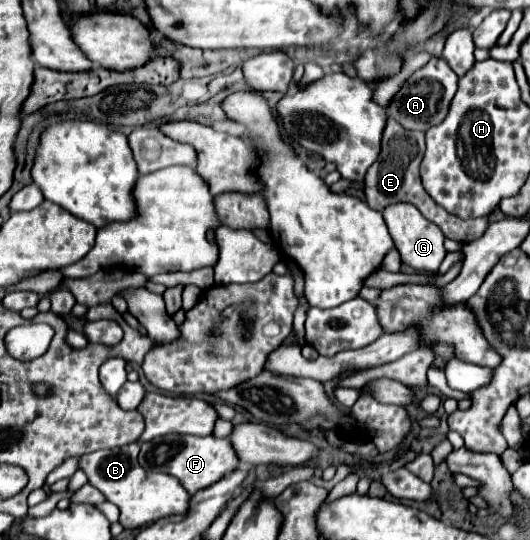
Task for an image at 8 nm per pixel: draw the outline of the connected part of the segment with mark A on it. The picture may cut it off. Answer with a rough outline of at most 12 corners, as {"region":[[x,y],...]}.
{"region":[[432,57],[404,81],[388,115],[404,129],[444,121],[458,77]]}

